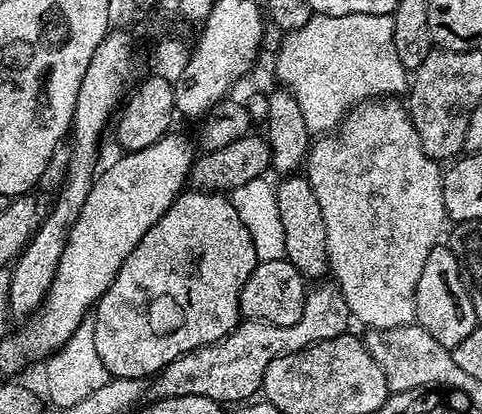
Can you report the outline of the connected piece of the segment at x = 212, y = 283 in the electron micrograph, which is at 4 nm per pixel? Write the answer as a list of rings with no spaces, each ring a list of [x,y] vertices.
[[[196,189],[186,190],[178,195],[177,200],[163,213],[163,217],[159,217],[159,221],[155,221],[155,225],[151,225],[151,229],[147,229],[147,233],[143,233],[143,241],[139,241],[139,245],[135,249],[131,249],[131,253],[127,257],[127,261],[123,261],[115,281],[111,281],[107,293],[103,293],[97,300],[97,306],[92,312],[91,320],[94,323],[96,352],[99,353],[100,360],[103,361],[110,376],[114,379],[148,380],[150,377],[156,376],[158,371],[162,371],[168,363],[178,359],[179,356],[186,355],[187,352],[194,351],[195,348],[202,347],[205,343],[214,343],[227,337],[227,333],[235,330],[242,318],[241,291],[244,289],[246,281],[249,280],[251,272],[257,268],[258,262],[255,245],[251,245],[251,233],[247,233],[247,225],[243,225],[243,221],[239,221],[239,213],[235,209],[232,198],[221,193]]]

